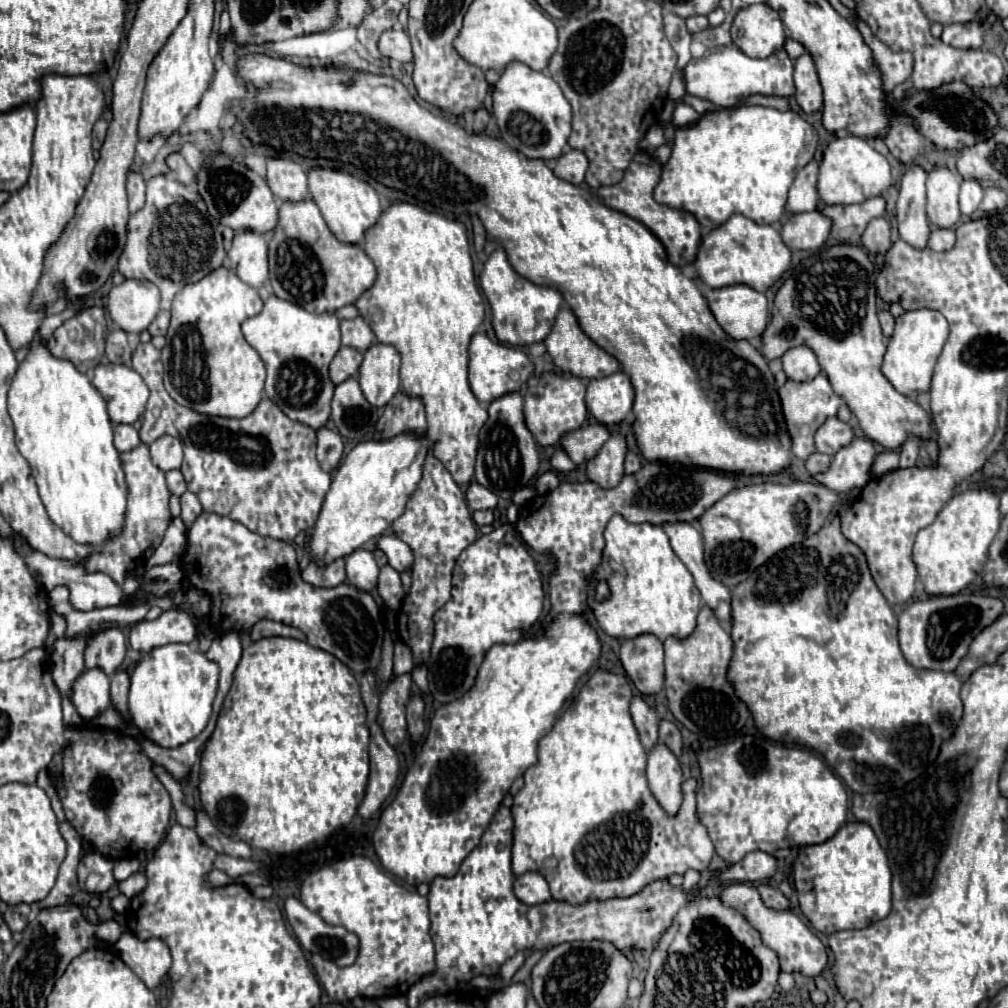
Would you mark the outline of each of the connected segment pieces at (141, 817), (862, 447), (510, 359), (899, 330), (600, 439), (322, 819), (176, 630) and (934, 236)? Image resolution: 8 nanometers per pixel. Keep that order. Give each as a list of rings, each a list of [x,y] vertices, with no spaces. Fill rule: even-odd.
[[[68,728],[64,738],[64,748],[52,758],[48,772],[60,796],[66,820],[94,852],[106,858],[128,858],[136,850],[154,852],[170,828],[172,800],[152,772],[152,762],[140,754],[140,744],[112,728]]]
[[[854,438],[848,446],[840,448],[828,470],[814,474],[812,478],[826,488],[848,492],[852,488],[862,488],[870,480],[870,468],[876,458],[876,446],[870,438]]]
[[[474,334],[468,354],[470,354],[470,366],[468,366],[470,388],[482,406],[488,406],[496,398],[502,398],[504,394],[520,392],[522,384],[526,384],[534,376],[534,364],[520,348],[492,342],[486,334]]]
[[[928,308],[904,312],[902,316],[896,318],[894,332],[888,340],[888,348],[882,360],[882,374],[900,394],[916,396],[920,392],[928,392],[936,360],[942,352],[946,338],[948,338],[948,322],[940,312]]]
[[[590,424],[586,428],[578,428],[570,434],[566,434],[560,444],[564,446],[566,454],[576,462],[576,464],[584,464],[588,460],[592,460],[600,448],[604,446],[604,442],[610,438],[610,432],[604,424]]]
[[[262,638],[258,642],[252,642],[242,652],[242,660],[234,672],[234,682],[224,700],[224,708],[220,710],[216,730],[200,756],[200,786],[198,788],[200,788],[200,800],[204,806],[204,812],[226,836],[244,840],[252,848],[260,848],[272,854],[296,854],[306,848],[315,846],[320,848],[326,843],[328,837],[354,818],[364,798],[364,790],[368,786],[368,774],[370,774],[368,742],[370,742],[370,730],[366,726],[366,706],[360,696],[360,684],[354,678],[354,674],[336,656],[294,638]]]
[[[162,612],[156,620],[136,622],[130,628],[130,646],[142,654],[156,646],[166,646],[168,642],[194,642],[196,640],[196,624],[186,612]]]
[[[934,228],[932,234],[930,234],[928,248],[930,248],[930,250],[936,250],[936,252],[944,252],[944,250],[952,250],[954,244],[956,244],[956,234],[954,234],[954,230]]]

